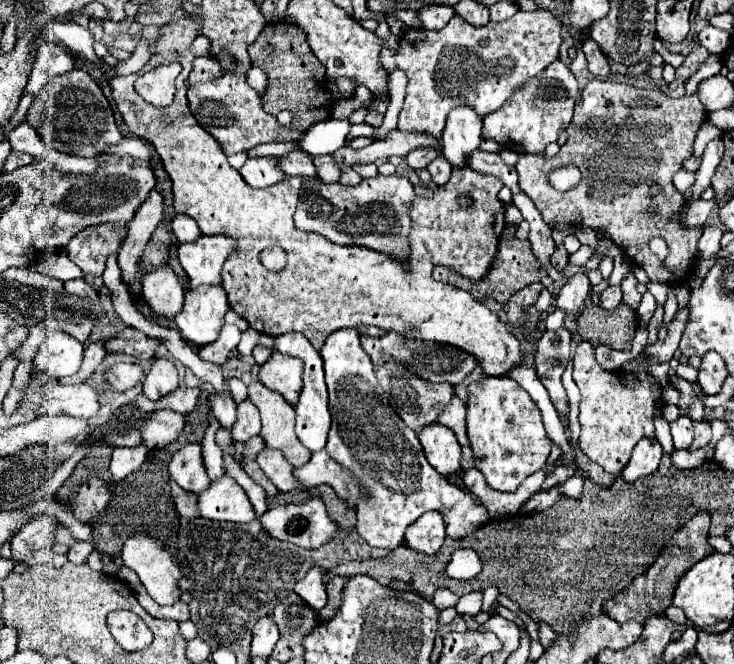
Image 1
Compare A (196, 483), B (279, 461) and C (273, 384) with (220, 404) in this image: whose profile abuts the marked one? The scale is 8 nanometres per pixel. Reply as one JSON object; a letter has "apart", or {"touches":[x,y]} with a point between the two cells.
{"A":"apart","B":"apart","C":"apart"}

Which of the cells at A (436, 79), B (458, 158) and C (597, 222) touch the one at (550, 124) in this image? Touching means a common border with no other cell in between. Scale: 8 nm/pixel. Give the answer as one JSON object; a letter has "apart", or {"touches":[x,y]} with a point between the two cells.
{"A":{"touches":[521,87]},"B":{"touches":[481,129]},"C":{"touches":[573,110]}}

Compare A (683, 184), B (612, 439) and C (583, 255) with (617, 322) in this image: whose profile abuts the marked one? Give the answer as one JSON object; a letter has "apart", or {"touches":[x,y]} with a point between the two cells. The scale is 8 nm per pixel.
{"A":"apart","B":{"touches":[589,343]},"C":"apart"}

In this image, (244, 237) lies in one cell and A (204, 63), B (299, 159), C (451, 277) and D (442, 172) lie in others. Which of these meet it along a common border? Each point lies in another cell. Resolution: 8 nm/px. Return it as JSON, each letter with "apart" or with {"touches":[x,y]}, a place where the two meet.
{"A":{"touches":[190,70]},"B":{"touches":[297,176]},"C":{"touches":[464,277]},"D":{"touches":[447,181]}}

